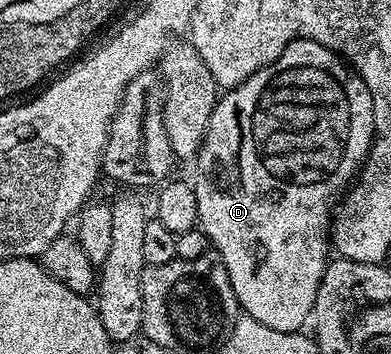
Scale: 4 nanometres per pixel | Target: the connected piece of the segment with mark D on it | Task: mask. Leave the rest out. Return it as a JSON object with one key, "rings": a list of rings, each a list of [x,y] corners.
{"rings":[[[298,38],[296,42],[287,45],[285,52],[281,52],[281,56],[273,60],[273,64],[261,68],[253,76],[249,76],[249,80],[228,89],[224,94],[227,95],[224,98],[222,95],[216,101],[213,114],[209,116],[207,135],[199,145],[199,153],[193,159],[196,170],[193,185],[197,192],[199,226],[207,234],[208,243],[213,247],[214,253],[220,254],[223,258],[225,268],[229,272],[229,284],[233,284],[233,292],[237,296],[242,313],[269,328],[277,328],[277,332],[293,334],[302,331],[306,322],[308,325],[315,309],[317,288],[321,284],[323,270],[329,261],[327,250],[329,254],[329,231],[333,221],[333,207],[340,201],[341,195],[348,189],[349,183],[362,167],[367,151],[371,148],[371,139],[375,136],[371,93],[366,84],[359,79],[358,74],[354,73],[350,65],[339,55],[313,40]]]}

